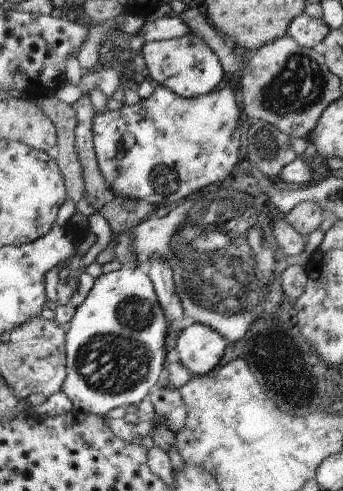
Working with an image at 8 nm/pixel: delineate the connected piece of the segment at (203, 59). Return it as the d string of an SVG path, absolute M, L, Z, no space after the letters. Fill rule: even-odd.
M188 32L186 36L160 41L148 41L142 46L146 70L150 81L155 85L169 88L178 96L194 98L208 94L222 82L224 72L220 66L220 59L210 50L206 41L195 33Z

